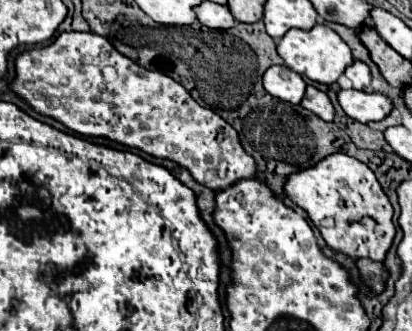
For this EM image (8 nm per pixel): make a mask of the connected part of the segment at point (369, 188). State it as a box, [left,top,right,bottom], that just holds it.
[284,153,396,261]

